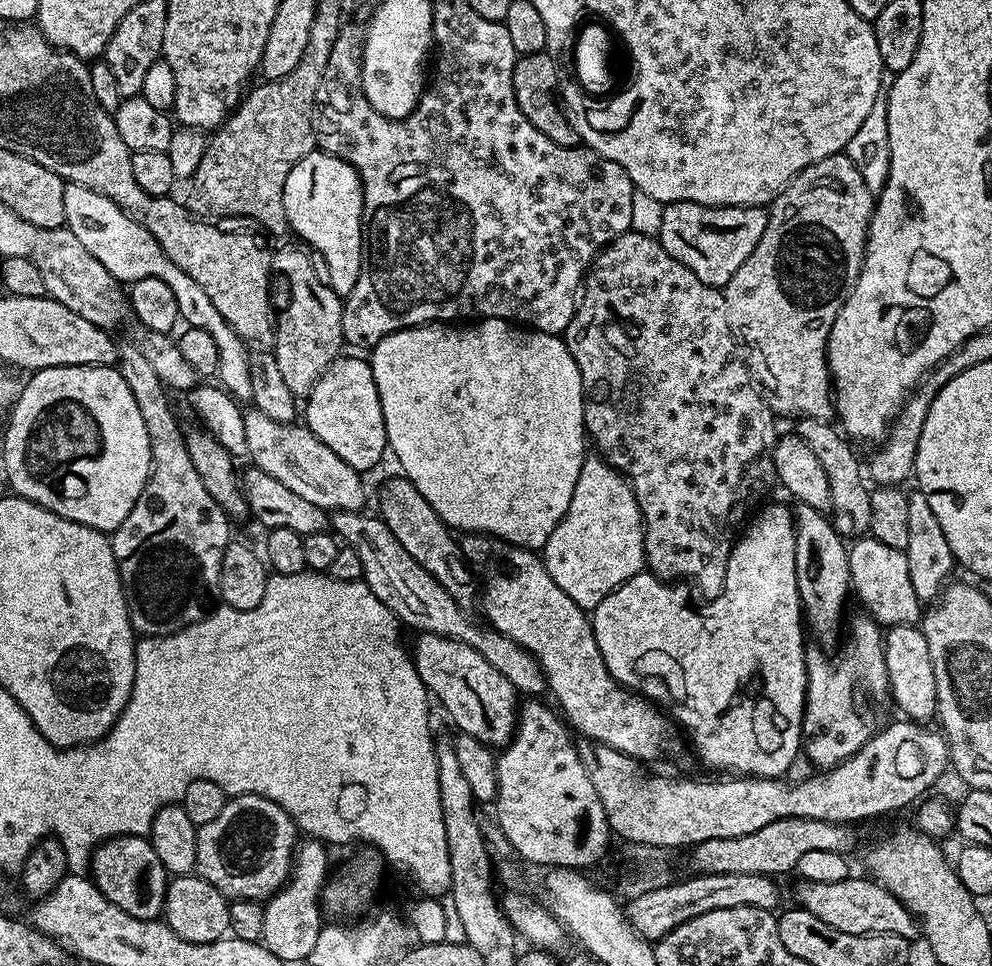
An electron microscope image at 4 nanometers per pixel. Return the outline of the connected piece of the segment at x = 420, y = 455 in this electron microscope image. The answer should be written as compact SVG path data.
M493 316L480 318L475 322L464 322L459 326L452 322L433 322L403 328L382 338L371 349L370 363L374 382L378 386L378 398L382 402L391 455L396 455L396 460L400 463L399 471L407 476L418 494L422 494L422 498L426 498L426 502L434 506L440 521L453 530L461 528L459 531L464 534L494 536L507 544L517 544L519 548L543 549L550 534L554 534L563 520L570 506L570 498L574 498L574 486L578 486L578 474L586 459L584 387L578 374L578 366L563 339L550 332L525 330L511 320L499 320Z

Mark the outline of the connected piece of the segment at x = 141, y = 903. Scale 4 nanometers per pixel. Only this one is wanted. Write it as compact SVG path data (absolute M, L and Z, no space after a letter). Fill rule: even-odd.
M115 836L99 844L90 861L90 879L97 890L114 906L134 918L157 919L164 911L170 873L154 854L151 839L143 836Z

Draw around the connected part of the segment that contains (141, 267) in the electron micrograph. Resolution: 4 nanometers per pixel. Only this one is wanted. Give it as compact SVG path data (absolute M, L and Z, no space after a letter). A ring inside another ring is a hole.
M65 183L64 186L64 224L74 236L122 284L133 284L142 279L154 277L170 286L177 299L179 319L187 327L201 328L214 338L218 346L218 384L237 401L248 402L252 399L250 390L249 345L218 314L214 302L210 302L206 290L189 276L181 267L175 266L157 244L157 240L145 227L130 218L112 199L86 186ZM245 400L245 401L244 401Z

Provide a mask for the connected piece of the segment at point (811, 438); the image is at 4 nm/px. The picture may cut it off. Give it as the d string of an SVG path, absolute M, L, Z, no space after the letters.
M805 416L797 419L795 424L794 434L802 438L806 446L810 446L810 451L818 457L818 462L822 462L822 470L826 470L826 482L830 486L832 503L830 519L836 527L836 533L845 538L859 538L865 535L870 526L870 488L862 471L862 460L856 457L855 450L851 448L853 445L835 423L827 420Z

